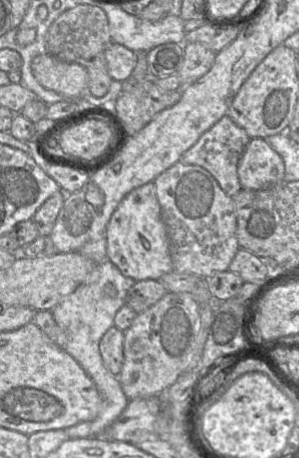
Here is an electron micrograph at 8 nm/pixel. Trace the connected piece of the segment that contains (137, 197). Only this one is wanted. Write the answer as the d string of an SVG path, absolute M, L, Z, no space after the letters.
M153 182L129 192L112 214L106 229L107 259L136 281L158 280L174 270L169 241Z

